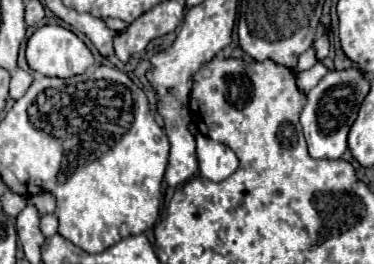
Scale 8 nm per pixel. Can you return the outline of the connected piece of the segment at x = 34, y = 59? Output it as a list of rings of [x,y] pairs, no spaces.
[[[42,25],[34,31],[34,35],[28,39],[26,45],[26,61],[30,69],[34,69],[40,75],[48,77],[74,77],[84,73],[88,67],[94,65],[90,49],[66,27],[62,25]]]

